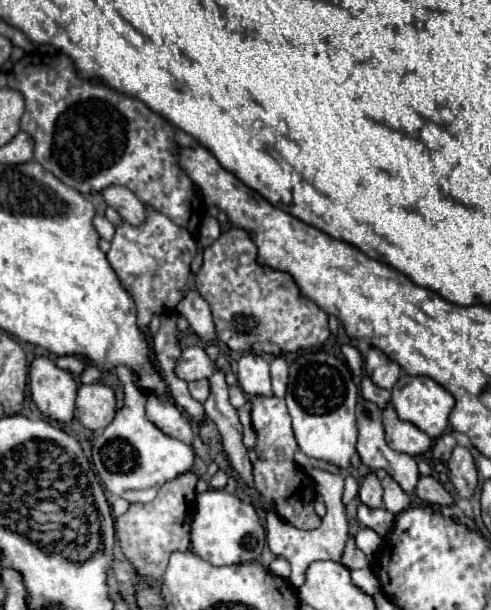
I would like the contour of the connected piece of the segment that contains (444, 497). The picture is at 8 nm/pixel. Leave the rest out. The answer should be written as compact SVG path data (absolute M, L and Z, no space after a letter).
M421 476L417 484L417 498L437 504L437 506L453 506L455 498L441 486L441 482L433 476Z

